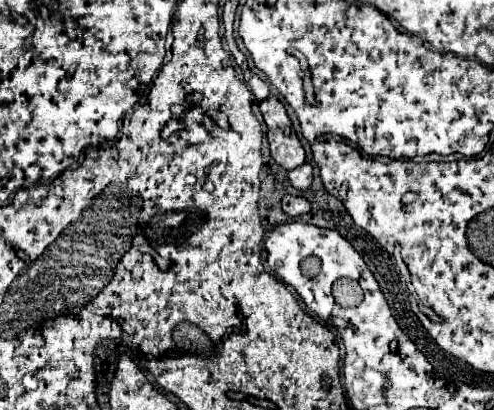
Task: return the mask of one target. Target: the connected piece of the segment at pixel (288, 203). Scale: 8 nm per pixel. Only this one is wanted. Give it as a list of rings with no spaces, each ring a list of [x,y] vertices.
[[[285,195],[283,197],[283,211],[289,215],[289,217],[299,217],[299,215],[305,215],[309,213],[309,201],[305,197],[293,197],[293,195]]]

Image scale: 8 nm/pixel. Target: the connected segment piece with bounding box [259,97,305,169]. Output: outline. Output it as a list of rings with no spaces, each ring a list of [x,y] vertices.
[[[267,97],[259,103],[261,115],[267,125],[267,141],[271,157],[285,169],[293,169],[305,163],[305,151],[291,127],[291,119],[283,103],[277,97]]]

